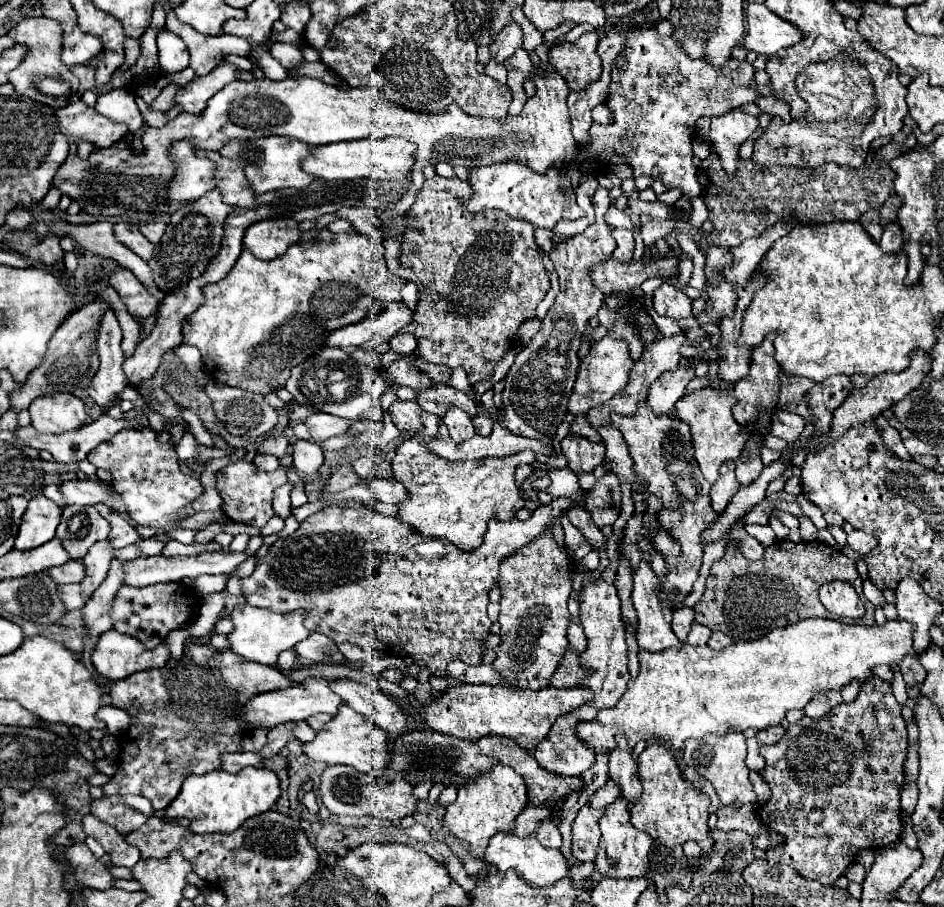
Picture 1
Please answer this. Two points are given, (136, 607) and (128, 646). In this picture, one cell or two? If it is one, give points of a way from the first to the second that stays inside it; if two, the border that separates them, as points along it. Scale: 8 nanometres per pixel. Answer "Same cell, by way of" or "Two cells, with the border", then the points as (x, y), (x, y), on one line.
Two cells, with the border (113, 628), (119, 631), (119, 633), (126, 633), (131, 635), (131, 637), (136, 637), (148, 650), (156, 649), (165, 640)

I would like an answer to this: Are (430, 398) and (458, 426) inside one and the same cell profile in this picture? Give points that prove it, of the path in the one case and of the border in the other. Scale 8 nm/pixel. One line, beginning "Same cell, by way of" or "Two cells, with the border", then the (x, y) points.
Two cells, with the border (441, 419), (445, 416), (446, 410), (448, 410), (450, 406), (462, 409), (465, 413), (471, 415), (472, 418)

